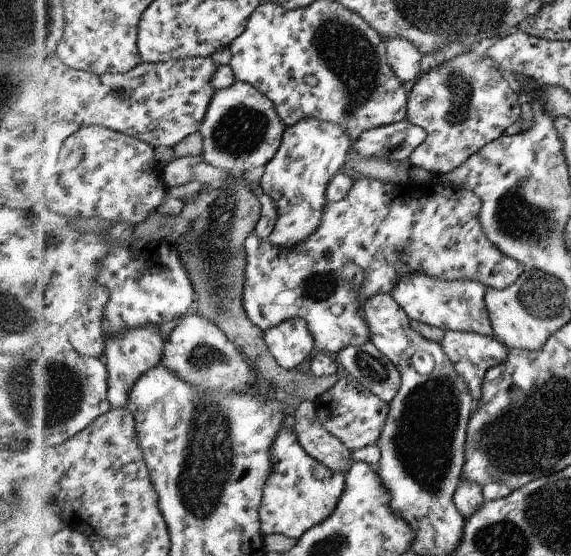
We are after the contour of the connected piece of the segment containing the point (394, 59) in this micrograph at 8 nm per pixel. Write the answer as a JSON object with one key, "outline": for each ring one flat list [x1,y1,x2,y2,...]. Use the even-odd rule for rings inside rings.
{"outline":[[392,37,386,43,388,63,399,76,400,83,414,81,414,77,421,74,420,59,422,59,422,55,420,55,420,49,402,37]]}

